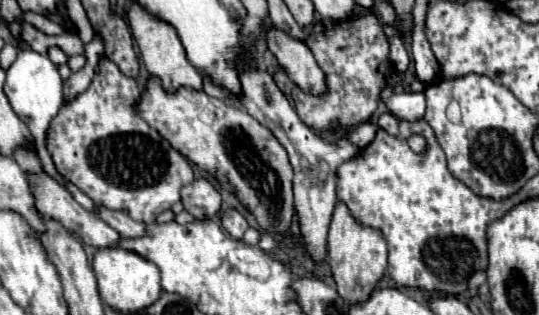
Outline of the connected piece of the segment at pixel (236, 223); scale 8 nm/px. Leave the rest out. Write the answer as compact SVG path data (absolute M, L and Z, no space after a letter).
M228 209L222 213L222 227L234 237L234 239L242 239L244 231L248 229L248 223L246 219L236 211L236 209Z

